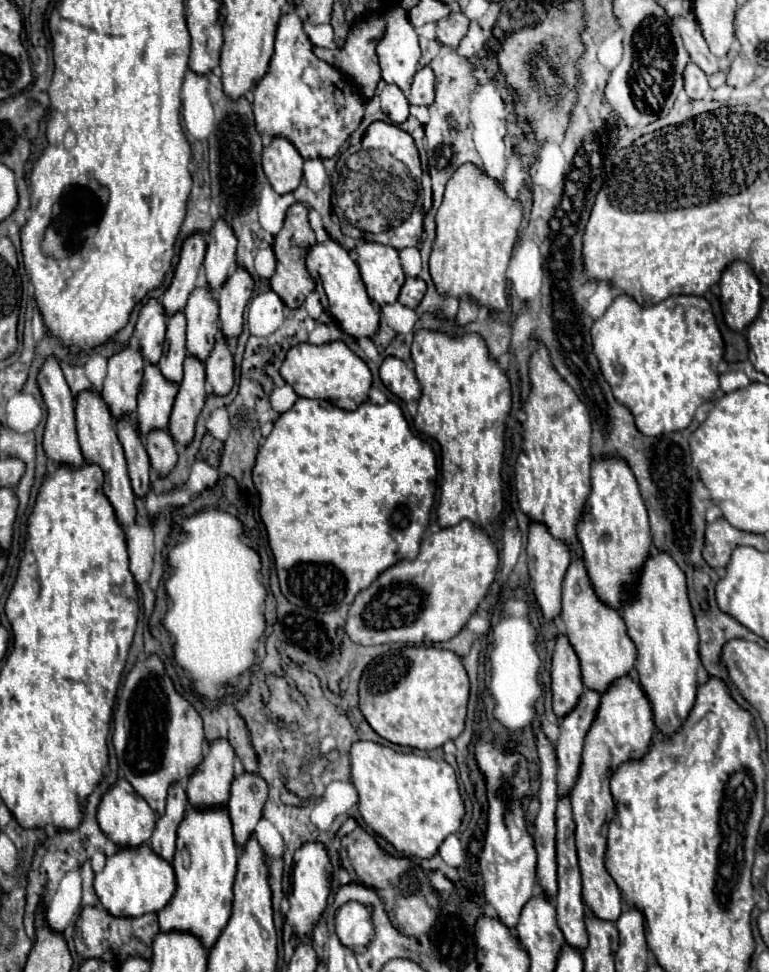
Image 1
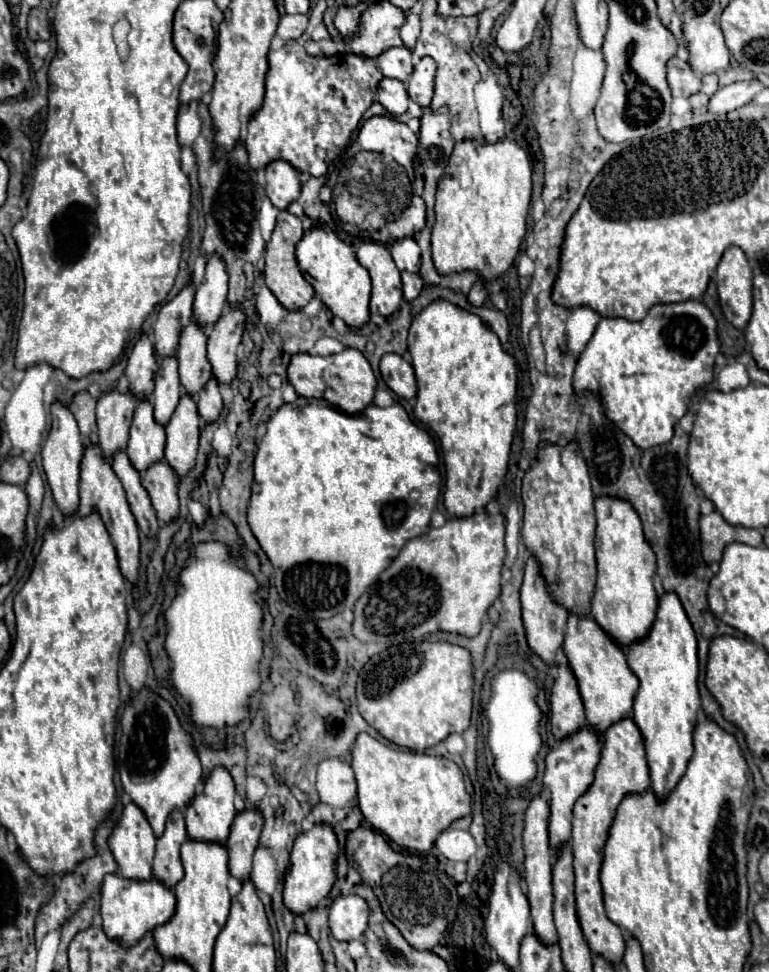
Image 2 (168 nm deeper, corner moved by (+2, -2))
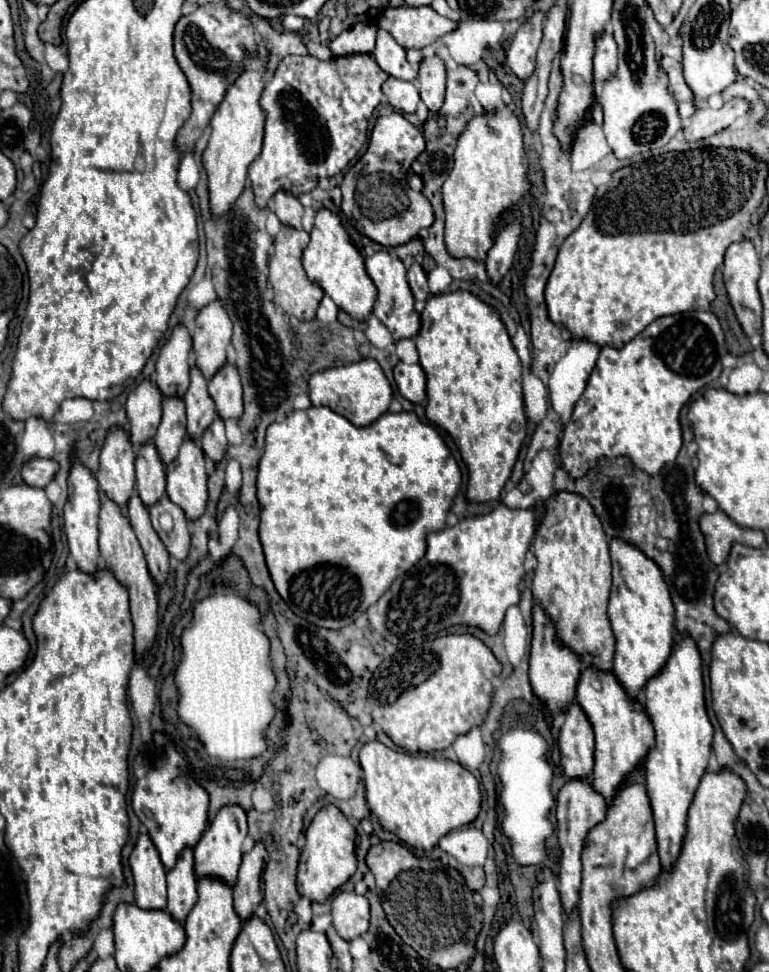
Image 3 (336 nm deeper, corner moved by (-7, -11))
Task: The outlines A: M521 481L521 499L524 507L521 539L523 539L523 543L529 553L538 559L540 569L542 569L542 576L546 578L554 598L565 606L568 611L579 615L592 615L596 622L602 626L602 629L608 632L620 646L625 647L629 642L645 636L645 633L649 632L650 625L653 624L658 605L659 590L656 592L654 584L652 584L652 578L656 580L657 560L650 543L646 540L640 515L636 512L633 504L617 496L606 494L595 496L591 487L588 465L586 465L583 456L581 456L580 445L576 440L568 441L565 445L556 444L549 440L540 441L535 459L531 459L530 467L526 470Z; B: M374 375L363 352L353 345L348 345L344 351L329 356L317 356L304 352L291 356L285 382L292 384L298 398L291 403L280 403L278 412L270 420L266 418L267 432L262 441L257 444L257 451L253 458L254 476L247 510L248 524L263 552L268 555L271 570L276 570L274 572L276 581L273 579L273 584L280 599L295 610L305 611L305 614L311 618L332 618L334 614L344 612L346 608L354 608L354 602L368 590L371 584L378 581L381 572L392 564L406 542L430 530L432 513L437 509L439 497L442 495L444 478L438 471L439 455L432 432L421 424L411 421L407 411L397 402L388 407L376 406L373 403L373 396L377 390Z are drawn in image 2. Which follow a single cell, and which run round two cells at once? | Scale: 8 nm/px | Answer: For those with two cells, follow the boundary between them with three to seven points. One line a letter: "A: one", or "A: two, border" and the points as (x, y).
A: two, border (595, 496), (593, 505), (596, 522), (593, 548), (596, 577), (590, 600), (590, 614)
B: two, border (298, 396), (326, 399), (341, 411), (347, 413), (356, 413), (370, 402), (372, 403)

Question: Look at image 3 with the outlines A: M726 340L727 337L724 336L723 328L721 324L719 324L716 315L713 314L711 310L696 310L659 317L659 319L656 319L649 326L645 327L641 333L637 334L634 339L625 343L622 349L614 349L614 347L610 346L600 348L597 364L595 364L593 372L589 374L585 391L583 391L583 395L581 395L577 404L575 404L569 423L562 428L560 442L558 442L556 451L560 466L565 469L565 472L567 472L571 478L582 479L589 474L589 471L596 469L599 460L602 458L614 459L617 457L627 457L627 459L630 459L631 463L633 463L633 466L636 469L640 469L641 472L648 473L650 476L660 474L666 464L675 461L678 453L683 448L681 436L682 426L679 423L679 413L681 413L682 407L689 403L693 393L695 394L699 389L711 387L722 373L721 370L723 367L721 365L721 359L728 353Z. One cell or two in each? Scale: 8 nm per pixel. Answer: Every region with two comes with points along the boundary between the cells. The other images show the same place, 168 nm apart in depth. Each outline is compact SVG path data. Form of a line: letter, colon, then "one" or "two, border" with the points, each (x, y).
A: one

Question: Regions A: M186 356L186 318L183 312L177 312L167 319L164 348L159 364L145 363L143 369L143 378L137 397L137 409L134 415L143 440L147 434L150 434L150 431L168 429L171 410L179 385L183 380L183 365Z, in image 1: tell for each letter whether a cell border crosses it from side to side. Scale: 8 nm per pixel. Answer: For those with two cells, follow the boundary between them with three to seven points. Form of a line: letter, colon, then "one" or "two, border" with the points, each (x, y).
A: two, border (157, 365), (170, 381), (178, 385)

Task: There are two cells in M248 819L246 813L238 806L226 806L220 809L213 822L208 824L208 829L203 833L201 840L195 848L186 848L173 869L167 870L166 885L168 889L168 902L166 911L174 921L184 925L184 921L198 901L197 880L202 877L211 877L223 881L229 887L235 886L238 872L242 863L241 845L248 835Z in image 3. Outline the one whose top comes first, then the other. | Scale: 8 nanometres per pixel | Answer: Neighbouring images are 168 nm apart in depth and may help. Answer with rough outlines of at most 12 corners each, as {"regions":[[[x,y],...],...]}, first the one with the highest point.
{"regions":[[[220,809],[193,848],[195,874],[235,886],[246,813]],[[193,850],[166,873],[166,911],[181,925],[198,901]]]}

